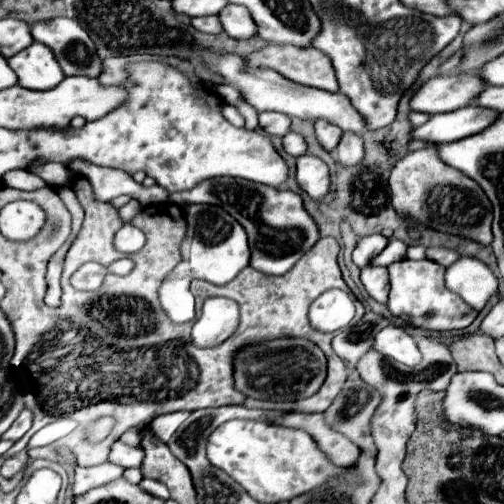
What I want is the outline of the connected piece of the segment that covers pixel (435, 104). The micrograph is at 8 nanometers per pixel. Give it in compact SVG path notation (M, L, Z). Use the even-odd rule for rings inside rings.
M440 75L424 83L412 97L412 109L428 115L456 111L450 107L468 107L476 103L476 97L486 87L480 75Z

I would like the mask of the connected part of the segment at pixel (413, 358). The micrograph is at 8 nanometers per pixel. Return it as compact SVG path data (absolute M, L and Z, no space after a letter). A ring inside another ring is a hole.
M388 325L386 329L382 329L376 335L374 349L408 367L416 367L422 359L416 339L412 335L408 335L404 327L398 327L398 325Z

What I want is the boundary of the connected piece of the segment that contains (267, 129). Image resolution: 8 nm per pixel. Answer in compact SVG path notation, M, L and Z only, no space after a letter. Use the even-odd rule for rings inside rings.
M260 113L260 129L268 135L282 137L290 131L290 119L284 113Z

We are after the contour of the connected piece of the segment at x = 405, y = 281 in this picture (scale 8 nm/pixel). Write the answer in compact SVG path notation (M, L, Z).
M402 259L392 265L388 265L390 271L390 299L388 299L388 309L392 311L394 317L404 319L406 323L414 327L422 327L428 331L460 331L466 329L474 319L476 311L468 307L458 295L452 295L444 287L444 267L432 261L412 261L412 259Z

